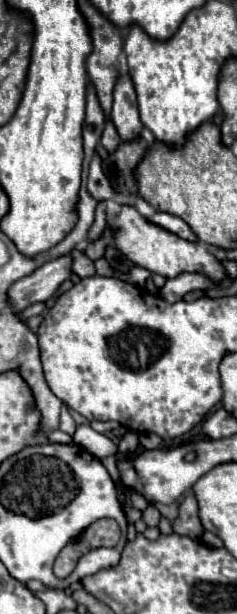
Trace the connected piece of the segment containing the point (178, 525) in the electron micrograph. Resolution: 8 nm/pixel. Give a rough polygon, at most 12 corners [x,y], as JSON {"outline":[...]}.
{"outline":[[193,495],[179,505],[173,531],[201,539],[205,529]]}

